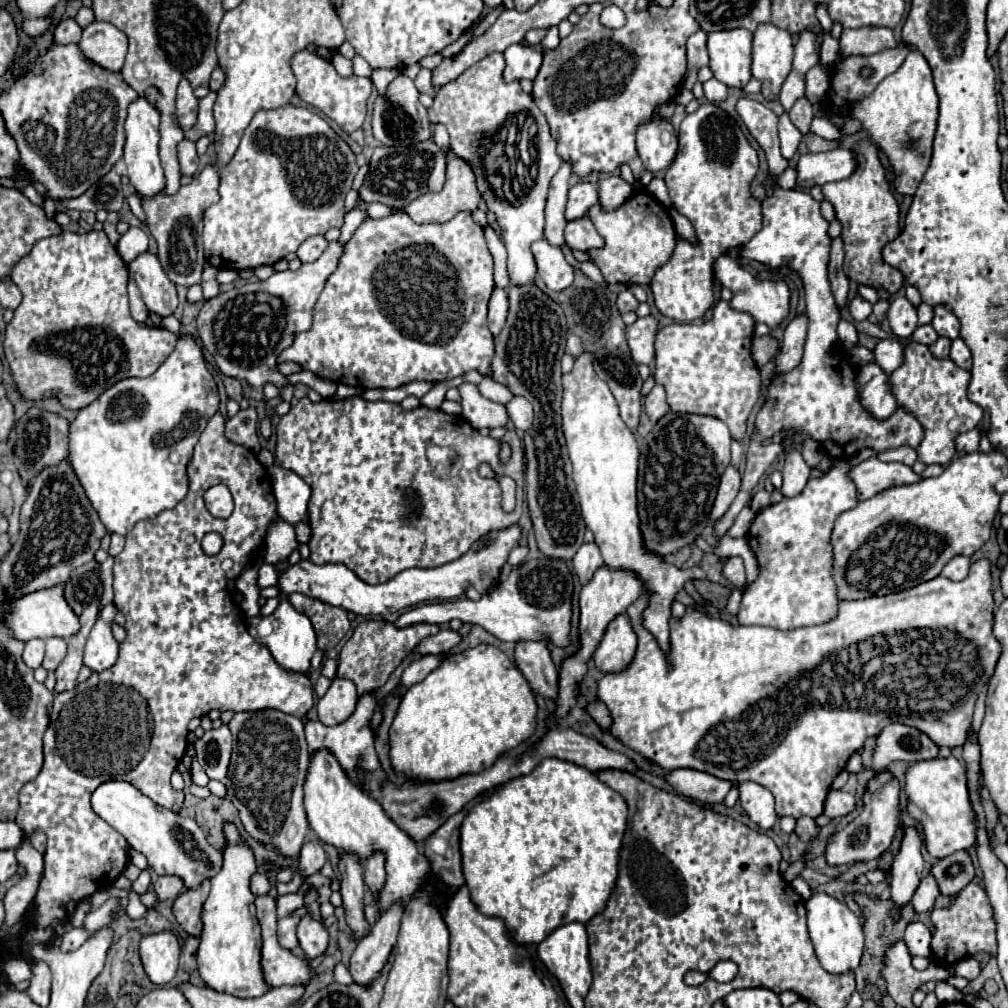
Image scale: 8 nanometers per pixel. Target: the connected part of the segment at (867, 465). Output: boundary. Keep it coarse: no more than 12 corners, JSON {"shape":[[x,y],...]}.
{"shape":[[870,457],[848,471],[860,501],[920,477],[904,463]]}

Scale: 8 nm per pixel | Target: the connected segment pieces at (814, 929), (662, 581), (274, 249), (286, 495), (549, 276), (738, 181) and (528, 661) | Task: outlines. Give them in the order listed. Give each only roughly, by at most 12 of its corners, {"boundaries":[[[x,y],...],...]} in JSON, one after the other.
{"boundaries":[[[812,893],[808,933],[820,965],[854,971],[862,957],[860,919],[846,903]],[[582,351],[562,375],[562,431],[582,517],[610,569],[654,591],[666,651],[670,605],[700,566],[642,547],[638,443]],[[262,109],[204,213],[216,269],[342,227],[358,165],[314,111]],[[270,467],[278,515],[306,521],[310,487],[294,471]],[[532,243],[538,277],[550,291],[572,285],[574,269],[560,247]],[[714,103],[680,125],[666,171],[678,239],[652,277],[656,307],[694,321],[712,265],[762,227],[758,155]],[[546,641],[516,643],[514,663],[540,697],[558,699]]]}

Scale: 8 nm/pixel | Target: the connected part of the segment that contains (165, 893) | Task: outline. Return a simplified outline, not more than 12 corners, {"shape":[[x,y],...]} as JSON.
{"shape":[[162,875],[154,883],[160,901],[174,899],[184,881]]}

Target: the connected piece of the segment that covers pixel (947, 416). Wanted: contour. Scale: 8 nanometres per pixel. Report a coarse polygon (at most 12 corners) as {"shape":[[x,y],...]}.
{"shape":[[908,341],[888,383],[916,415],[924,465],[948,465],[978,427],[970,373]]}

